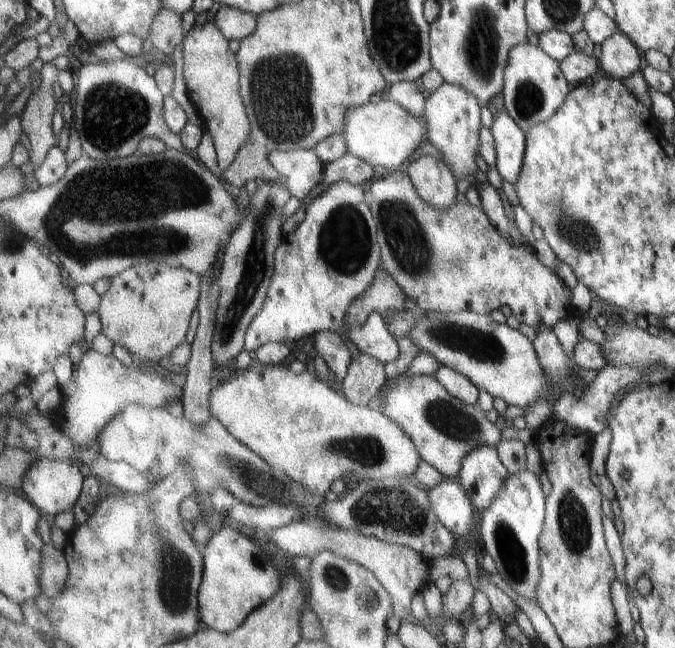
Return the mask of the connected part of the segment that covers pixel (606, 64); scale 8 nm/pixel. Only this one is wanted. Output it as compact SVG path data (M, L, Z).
M619 30L600 44L599 66L608 77L622 81L639 70L637 47Z

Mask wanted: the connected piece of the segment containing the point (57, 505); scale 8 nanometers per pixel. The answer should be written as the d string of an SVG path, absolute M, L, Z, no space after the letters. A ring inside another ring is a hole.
M43 457L37 459L26 472L21 492L45 515L57 516L60 512L73 509L81 496L81 486L85 477L81 476L79 464L69 461L56 461Z

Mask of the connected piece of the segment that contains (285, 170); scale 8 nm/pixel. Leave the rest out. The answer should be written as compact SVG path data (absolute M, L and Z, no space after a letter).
M313 149L273 151L269 160L275 164L275 170L285 176L285 186L301 203L324 180L324 164Z

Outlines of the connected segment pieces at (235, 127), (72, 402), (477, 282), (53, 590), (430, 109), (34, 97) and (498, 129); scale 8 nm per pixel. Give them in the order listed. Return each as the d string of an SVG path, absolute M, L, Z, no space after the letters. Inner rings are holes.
M210 18L202 24L192 24L182 45L183 78L191 100L197 105L205 120L205 130L211 134L217 161L222 171L238 158L238 152L250 140L251 121L242 97L241 72L238 54L231 50L231 42L222 28Z
M93 348L83 354L81 365L74 371L74 377L67 388L58 387L61 402L52 419L58 413L63 416L62 431L66 432L77 448L89 448L95 444L95 440L98 442L102 430L131 403L165 407L169 398L177 398L182 402L184 395L183 387L165 382L154 370L143 372L137 366L125 366L114 354L105 356Z
M407 170L392 171L390 175L373 180L370 184L370 207L378 224L378 241L382 248L382 268L395 277L401 289L424 311L456 313L475 311L489 315L491 310L508 306L518 322L551 329L561 319L572 316L570 290L561 279L547 268L533 248L517 248L509 244L491 222L482 207L462 197L448 209L431 206L417 189Z
M45 545L42 568L42 592L50 599L57 598L65 588L65 580L69 576L64 551L57 550L55 545Z
M443 83L427 99L425 118L428 120L430 142L441 151L448 167L456 176L461 176L460 179L472 176L477 168L475 156L480 154L481 107L475 93L451 83Z
M46 63L40 71L40 85L31 94L21 116L26 137L31 144L30 158L35 169L45 162L47 153L59 144L53 134L53 116L58 111L58 80L60 70Z
M507 112L496 114L491 130L496 140L496 167L502 178L513 185L523 166L526 132Z

